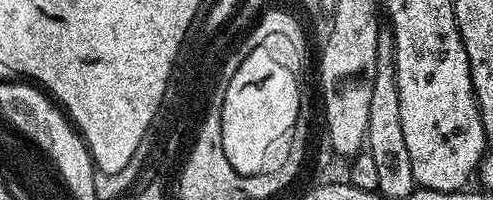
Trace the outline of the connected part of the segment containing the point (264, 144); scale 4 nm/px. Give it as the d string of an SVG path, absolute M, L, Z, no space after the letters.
M269 49L253 50L236 69L233 82L228 84L223 102L223 152L228 163L240 174L260 173L265 152L291 133L289 130L298 118L302 98L298 95L298 82L289 68Z

